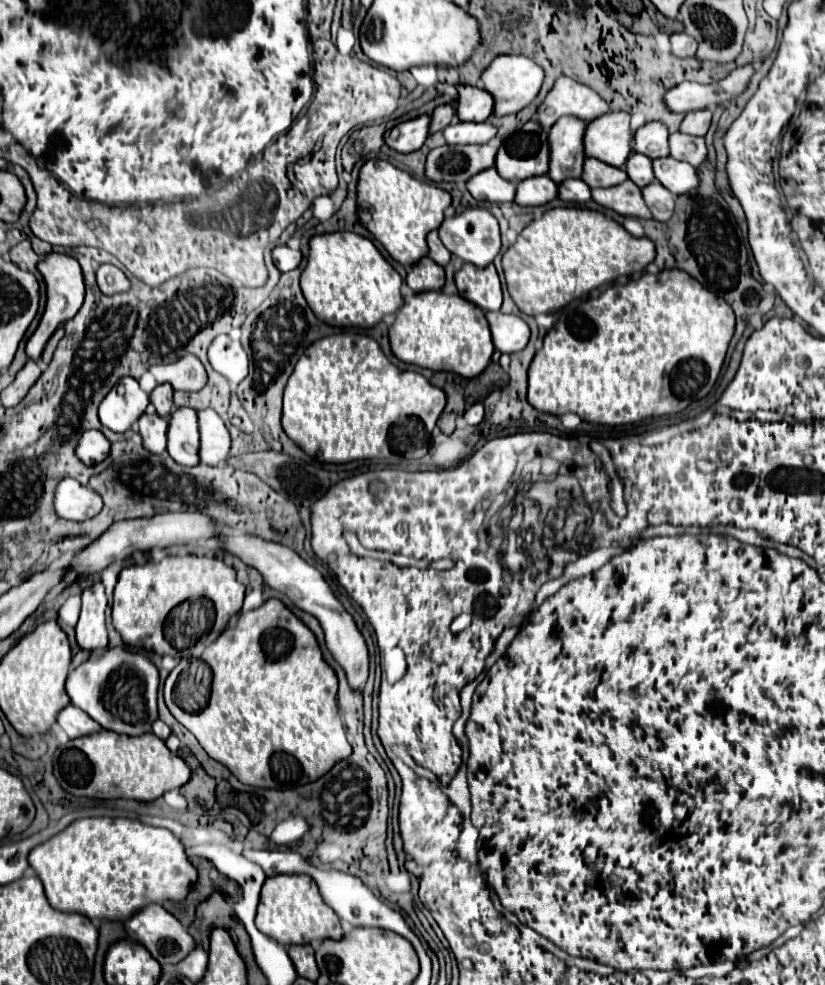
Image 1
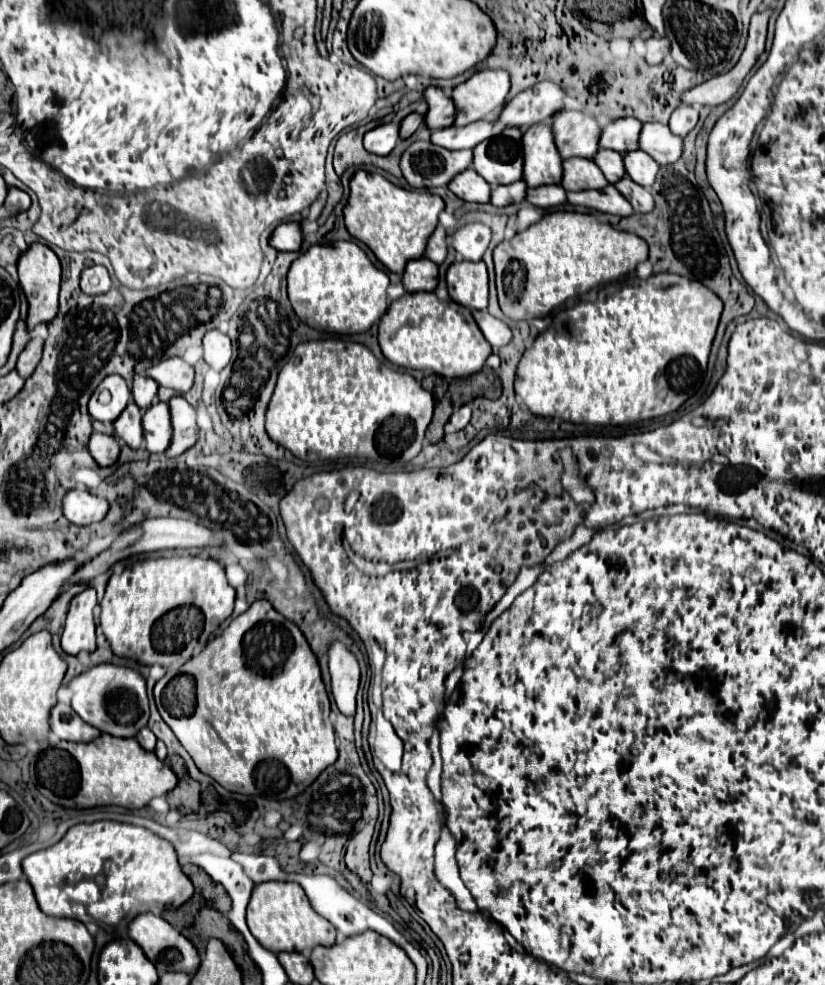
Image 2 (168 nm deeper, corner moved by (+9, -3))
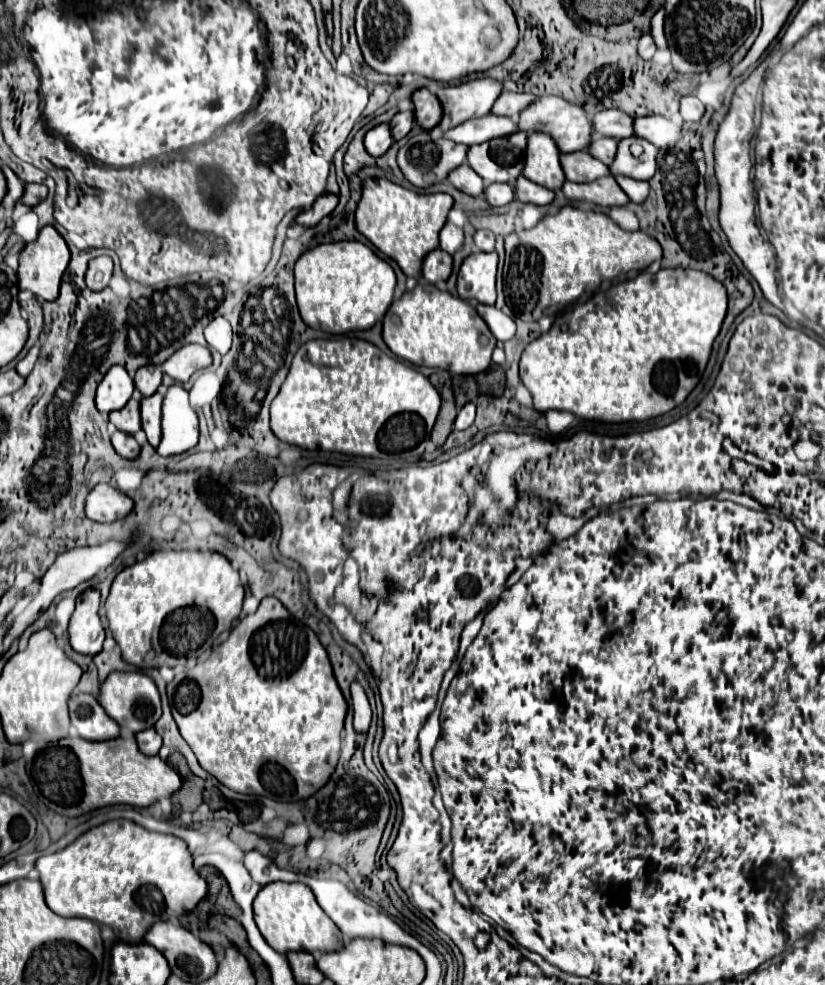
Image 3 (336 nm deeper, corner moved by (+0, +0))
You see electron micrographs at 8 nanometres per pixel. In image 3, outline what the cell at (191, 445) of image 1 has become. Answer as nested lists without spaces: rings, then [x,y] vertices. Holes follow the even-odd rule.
[[[160,389],[152,397],[144,397],[140,401],[142,429],[144,429],[144,433],[148,437],[148,443],[152,447],[156,447],[160,443],[160,437],[162,437],[162,429],[160,429],[160,421],[162,421],[162,397],[164,397],[164,391]]]

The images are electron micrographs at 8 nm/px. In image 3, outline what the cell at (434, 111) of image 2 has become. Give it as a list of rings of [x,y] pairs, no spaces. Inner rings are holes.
[[[418,89],[418,91],[414,91],[412,101],[414,101],[414,107],[416,107],[416,111],[414,111],[416,123],[420,127],[424,127],[426,131],[434,129],[440,123],[442,113],[444,113],[438,97],[428,89]]]

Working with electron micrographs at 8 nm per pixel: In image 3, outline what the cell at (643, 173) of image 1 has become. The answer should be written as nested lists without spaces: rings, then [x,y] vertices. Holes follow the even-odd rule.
[[[602,137],[602,139],[594,139],[592,145],[590,145],[590,153],[602,161],[604,165],[612,165],[614,161],[614,153],[616,153],[616,147],[618,147],[618,141],[610,139],[610,137]]]

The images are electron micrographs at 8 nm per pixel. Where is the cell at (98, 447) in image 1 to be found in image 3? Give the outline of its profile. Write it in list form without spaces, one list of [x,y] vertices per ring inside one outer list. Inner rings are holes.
[[[114,431],[114,435],[112,435],[112,447],[124,459],[136,459],[138,453],[140,453],[138,441],[132,435],[122,433],[122,431]]]

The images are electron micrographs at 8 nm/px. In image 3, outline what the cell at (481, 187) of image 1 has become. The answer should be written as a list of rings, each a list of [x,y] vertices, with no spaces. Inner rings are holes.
[[[466,163],[460,165],[458,169],[454,169],[448,175],[448,181],[456,189],[460,189],[460,191],[464,191],[468,195],[484,195],[484,189],[486,189],[482,177],[474,169],[470,169],[470,165],[466,165]]]

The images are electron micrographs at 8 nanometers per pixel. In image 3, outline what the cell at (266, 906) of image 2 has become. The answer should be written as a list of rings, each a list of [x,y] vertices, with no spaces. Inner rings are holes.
[[[270,883],[254,899],[254,921],[266,943],[278,951],[338,951],[342,947],[340,929],[326,917],[314,893],[302,883]]]

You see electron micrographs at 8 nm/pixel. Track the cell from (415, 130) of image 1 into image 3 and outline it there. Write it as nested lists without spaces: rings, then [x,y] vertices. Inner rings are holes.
[[[382,123],[382,125],[372,127],[372,129],[366,133],[364,143],[366,143],[366,151],[368,151],[370,155],[380,157],[380,155],[384,155],[384,153],[392,147],[394,137],[392,137],[392,133],[390,133],[390,127],[388,127],[386,123]]]

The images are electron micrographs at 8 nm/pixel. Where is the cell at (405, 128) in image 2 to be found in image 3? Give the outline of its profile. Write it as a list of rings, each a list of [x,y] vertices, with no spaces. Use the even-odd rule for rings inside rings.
[[[412,111],[398,113],[398,115],[392,119],[390,127],[392,127],[392,137],[394,137],[394,139],[406,137],[406,135],[410,133],[410,129],[414,127],[414,113],[412,113]]]

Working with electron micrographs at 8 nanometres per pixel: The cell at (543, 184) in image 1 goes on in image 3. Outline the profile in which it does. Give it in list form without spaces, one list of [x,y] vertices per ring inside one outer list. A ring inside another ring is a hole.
[[[492,183],[486,187],[486,197],[488,197],[490,205],[508,205],[514,201],[514,185]]]

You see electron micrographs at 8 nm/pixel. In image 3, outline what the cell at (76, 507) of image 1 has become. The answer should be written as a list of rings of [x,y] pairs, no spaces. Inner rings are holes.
[[[96,485],[88,497],[86,497],[86,517],[98,523],[112,523],[116,519],[126,517],[134,507],[134,501],[124,495],[122,491],[108,487],[108,485]]]

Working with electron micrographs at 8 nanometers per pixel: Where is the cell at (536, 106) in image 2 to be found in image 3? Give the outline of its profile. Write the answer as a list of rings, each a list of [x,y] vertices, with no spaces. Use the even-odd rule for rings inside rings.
[[[502,93],[498,97],[498,101],[492,107],[494,115],[504,115],[504,117],[512,117],[512,115],[520,115],[522,109],[526,109],[530,103],[534,103],[538,97],[530,95],[530,93]]]

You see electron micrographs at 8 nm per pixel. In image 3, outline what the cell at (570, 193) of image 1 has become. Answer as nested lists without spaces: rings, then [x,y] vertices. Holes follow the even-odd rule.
[[[518,177],[514,189],[516,189],[516,199],[520,199],[524,203],[534,203],[534,205],[548,205],[556,197],[554,191],[550,191],[526,177]]]

